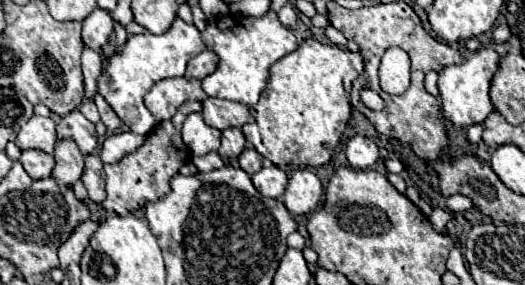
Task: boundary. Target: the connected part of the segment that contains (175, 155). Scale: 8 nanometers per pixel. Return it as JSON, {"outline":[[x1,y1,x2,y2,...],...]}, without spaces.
{"outline":[[185,101,179,109,177,115,169,121,161,121,145,139,145,143,125,155,121,161,113,163,113,165,105,165,105,181,107,181,107,195,117,195,125,201,127,209,133,213,141,207,145,207,151,201,157,201,159,197,167,195,169,189,169,181,173,175,177,175,179,167,191,159,189,149,185,147,183,139,181,139,181,127,183,121,189,113,201,111,201,103,199,101]]}

